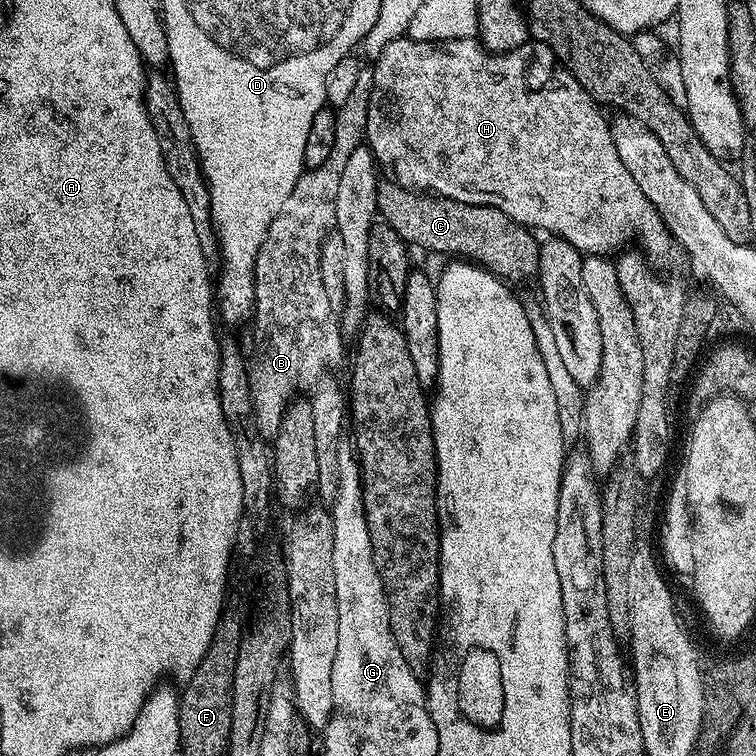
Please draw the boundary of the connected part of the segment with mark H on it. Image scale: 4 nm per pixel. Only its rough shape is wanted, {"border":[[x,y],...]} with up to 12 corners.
{"border":[[405,35],[366,144],[400,187],[589,256],[674,239],[529,42]]}

